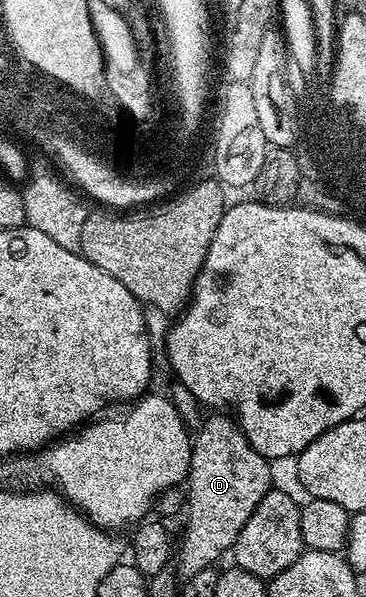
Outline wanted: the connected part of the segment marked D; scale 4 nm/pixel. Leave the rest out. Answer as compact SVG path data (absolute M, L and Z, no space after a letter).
M214 412L205 420L191 443L186 479L186 528L174 558L174 573L179 581L215 565L215 561L233 547L244 523L273 489L271 468L268 459L248 442L235 417Z

